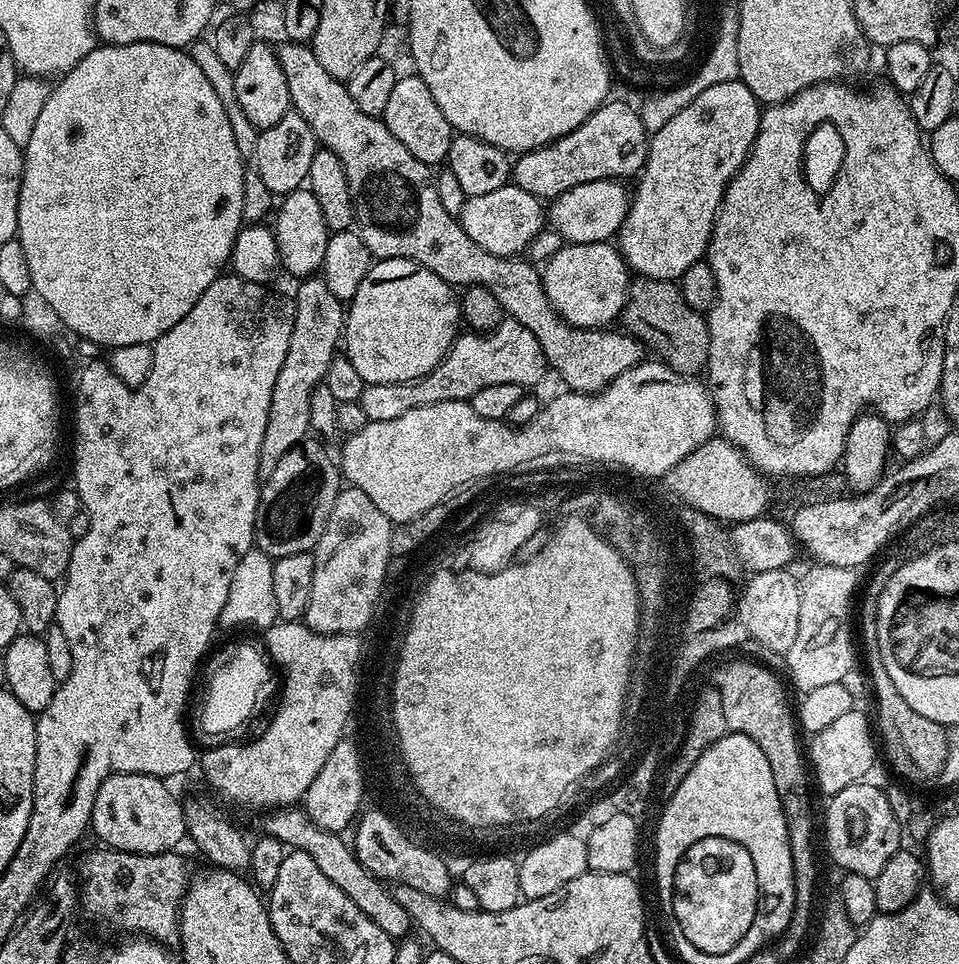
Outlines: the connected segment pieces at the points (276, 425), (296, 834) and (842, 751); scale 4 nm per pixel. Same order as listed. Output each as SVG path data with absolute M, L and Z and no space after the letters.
M304 278L297 284L300 285L294 291L294 334L290 334L290 350L286 350L286 362L282 362L278 382L274 382L266 434L262 434L260 475L264 478L272 473L278 462L282 462L282 454L289 452L309 435L311 390L323 381L341 347L344 334L345 305L337 296L330 294L330 286L326 286L323 278Z
M300 806L278 808L269 811L265 816L268 817L264 820L263 835L281 840L289 849L310 854L310 858L314 858L314 866L318 866L318 870L322 870L322 874L326 874L326 878L330 878L330 882L334 882L334 886L338 886L338 890L342 890L342 894L346 894L346 898L350 898L350 902L354 902L354 906L358 906L358 910L362 910L362 914L366 914L366 918L370 918L370 922L374 922L378 930L393 938L409 935L410 921L406 910L402 910L402 906L389 889L388 892L384 889L387 887L377 876L365 870L363 864L357 860L349 841L347 844L341 833L322 830L308 819L308 815Z
M854 710L850 714L841 714L832 725L826 726L826 730L818 730L811 737L812 745L809 748L807 745L806 760L810 765L815 787L817 784L825 792L825 797L830 798L846 790L846 786L859 784L867 777L864 775L871 770L876 752L878 756L878 744L874 739L874 728L870 720L869 724L860 710Z

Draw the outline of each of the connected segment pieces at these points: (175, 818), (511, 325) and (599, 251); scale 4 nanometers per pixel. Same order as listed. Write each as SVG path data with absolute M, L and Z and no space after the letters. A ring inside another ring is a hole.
M119 772L102 782L98 786L98 794L94 798L92 811L91 835L101 840L101 845L118 852L133 852L134 854L158 854L179 849L180 843L185 843L188 827L184 821L184 805L167 788L165 781L159 776L134 774L133 772Z
M505 318L493 332L481 334L468 330L465 333L465 336L464 333L457 335L442 362L438 362L438 366L434 366L434 370L421 380L405 384L365 384L358 403L368 421L390 422L390 418L398 418L406 414L406 410L434 402L471 401L482 386L498 386L498 382L531 386L546 373L546 361L542 346L538 346L538 338L534 338L534 334L517 320Z
M612 242L560 247L542 268L544 289L557 314L576 328L608 328L611 320L619 321L630 289L630 269L619 247Z

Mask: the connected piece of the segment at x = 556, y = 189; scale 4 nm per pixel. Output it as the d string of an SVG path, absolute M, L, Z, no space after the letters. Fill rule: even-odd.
M615 98L609 99L600 105L582 126L575 128L570 134L553 140L551 144L535 148L529 152L521 152L515 157L510 168L511 183L517 184L526 194L534 194L541 202L551 202L562 195L566 190L578 186L582 182L594 182L595 180L623 181L624 176L635 177L643 169L644 159L648 157L648 141L650 133L645 128L639 111L628 104L623 104Z

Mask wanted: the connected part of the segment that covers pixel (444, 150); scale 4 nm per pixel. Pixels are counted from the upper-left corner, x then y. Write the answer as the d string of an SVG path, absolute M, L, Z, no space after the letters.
M415 74L401 75L394 82L394 91L390 93L390 99L386 101L386 110L382 117L384 125L418 158L418 162L429 166L440 166L448 159L450 142L454 135L454 129L450 122L446 122L438 102L434 102L434 94L430 94L430 86L422 82L422 78Z

